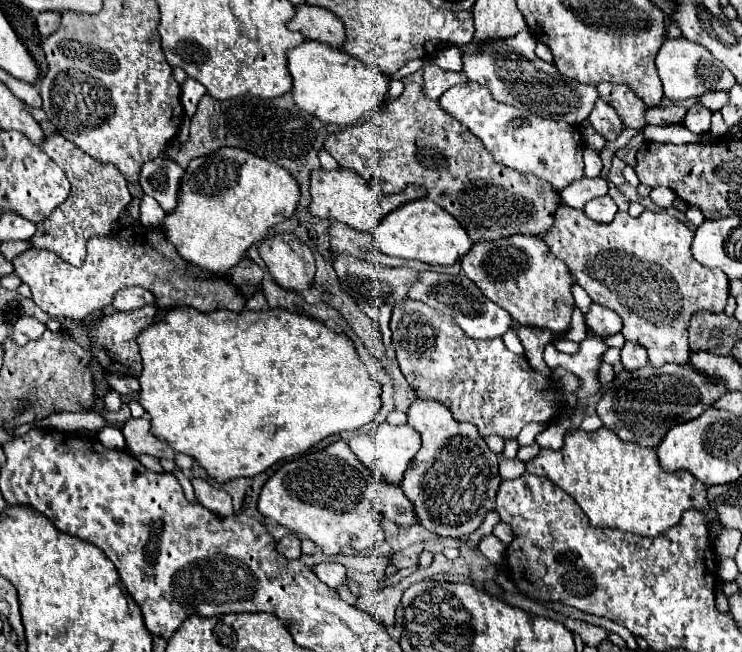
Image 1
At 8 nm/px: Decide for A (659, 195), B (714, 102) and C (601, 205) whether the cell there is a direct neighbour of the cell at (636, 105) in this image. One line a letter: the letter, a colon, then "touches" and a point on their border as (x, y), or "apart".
A: apart
B: apart
C: apart

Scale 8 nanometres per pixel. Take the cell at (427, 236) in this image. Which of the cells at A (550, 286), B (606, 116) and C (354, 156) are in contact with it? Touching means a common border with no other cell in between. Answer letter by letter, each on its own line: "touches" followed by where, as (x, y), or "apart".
A: touches (466, 254)
B: apart
C: touches (453, 216)

